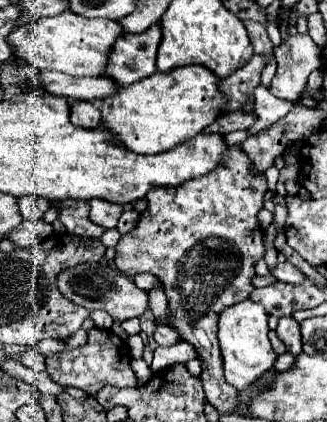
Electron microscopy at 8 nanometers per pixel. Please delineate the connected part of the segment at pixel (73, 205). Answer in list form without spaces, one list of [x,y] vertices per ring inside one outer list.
[[[61,201],[55,203],[59,207],[59,219],[67,227],[71,235],[79,237],[101,237],[105,233],[103,227],[97,227],[87,213],[85,201]]]

